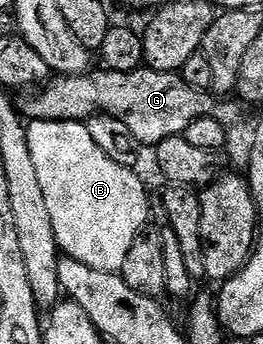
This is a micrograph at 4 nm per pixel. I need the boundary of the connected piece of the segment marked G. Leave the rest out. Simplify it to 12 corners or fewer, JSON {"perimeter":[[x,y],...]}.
{"perimeter":[[105,69],[51,78],[20,103],[30,121],[111,115],[155,145],[237,102],[178,73]]}

